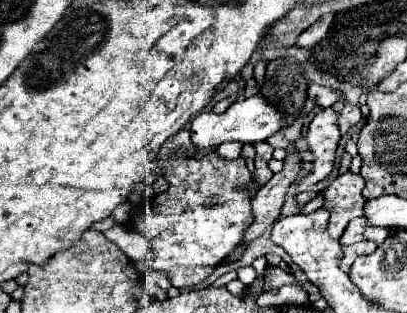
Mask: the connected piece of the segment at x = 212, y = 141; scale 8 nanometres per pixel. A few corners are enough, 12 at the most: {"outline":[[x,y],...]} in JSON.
{"outline":[[261,95],[191,123],[195,153],[267,141],[285,115]]}

